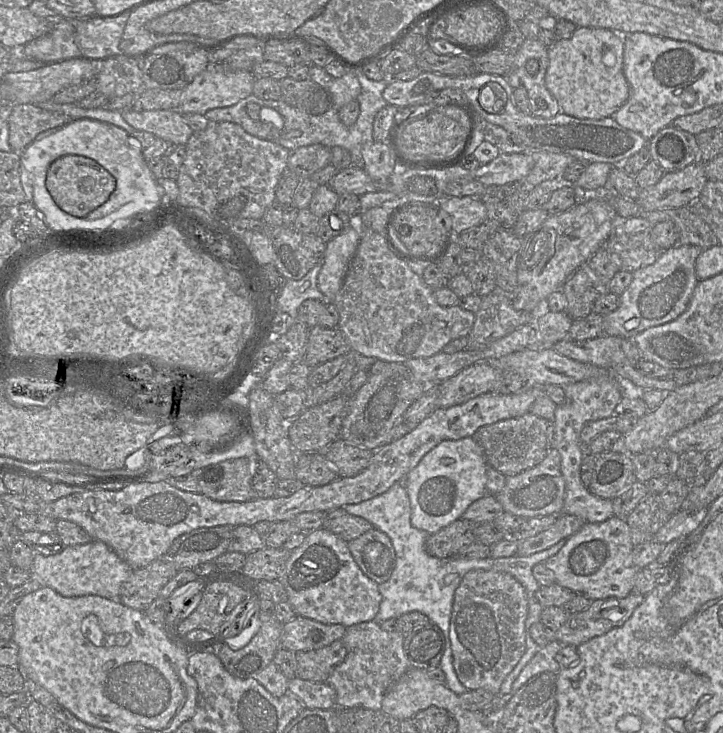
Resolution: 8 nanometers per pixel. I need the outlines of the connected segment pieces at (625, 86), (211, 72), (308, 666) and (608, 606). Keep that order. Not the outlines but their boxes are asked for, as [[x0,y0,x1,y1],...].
[[545,27,630,119],[178,63,256,115],[296,639,346,683],[555,592,645,647]]

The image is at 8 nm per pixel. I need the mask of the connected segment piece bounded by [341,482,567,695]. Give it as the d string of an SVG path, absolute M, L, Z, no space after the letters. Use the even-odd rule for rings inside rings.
M396 482L386 492L362 501L357 504L347 504L344 508L351 515L359 516L369 521L376 528L390 538L396 554L396 565L391 577L378 585L381 594L381 603L374 621L381 623L390 618L398 619L409 612L421 612L429 620L435 623L443 632L445 638L445 651L439 667L446 676L446 686L455 694L460 695L468 689L459 681L453 667L453 655L449 639L450 618L452 613L453 598L463 576L471 570L485 570L493 572L505 572L518 580L526 590L528 598L528 615L525 621L525 639L530 635L530 627L540 621L542 606L535 598L536 591L540 588L534 578L532 569L538 563L543 563L549 557L555 555L566 543L562 539L555 545L529 556L510 556L504 558L483 559L439 559L428 555L425 551L425 542L430 535L426 531L419 530L411 524L411 507L407 489Z

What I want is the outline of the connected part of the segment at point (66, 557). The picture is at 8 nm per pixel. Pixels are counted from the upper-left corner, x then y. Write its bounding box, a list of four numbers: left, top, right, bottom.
[32,540,133,599]

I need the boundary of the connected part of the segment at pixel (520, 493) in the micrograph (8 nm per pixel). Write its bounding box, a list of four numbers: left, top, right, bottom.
[495,448,565,518]

